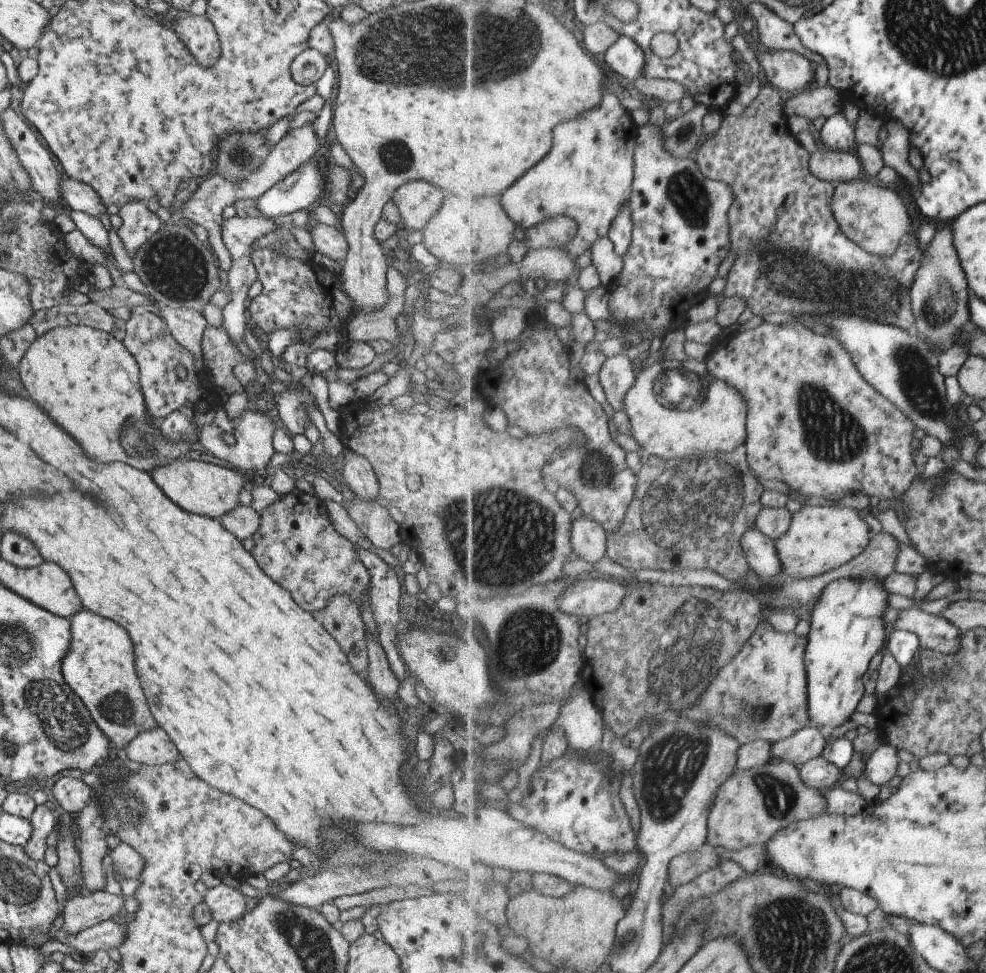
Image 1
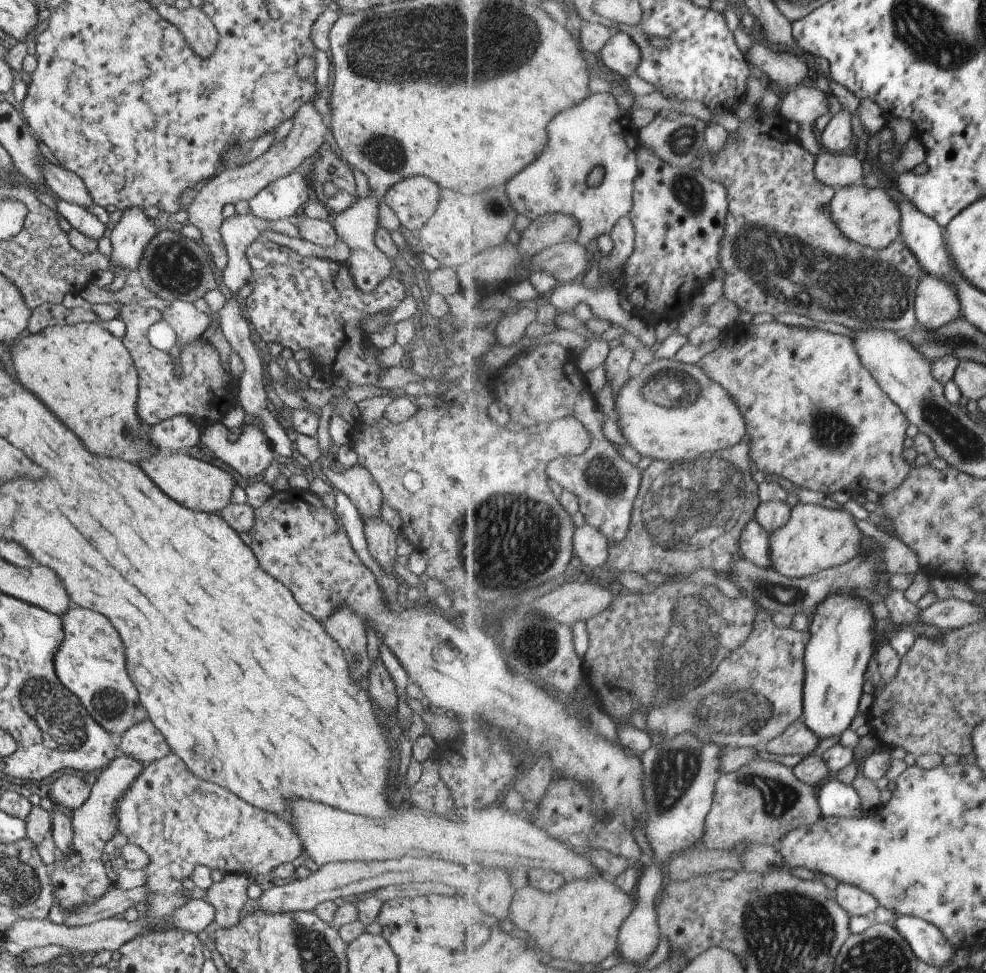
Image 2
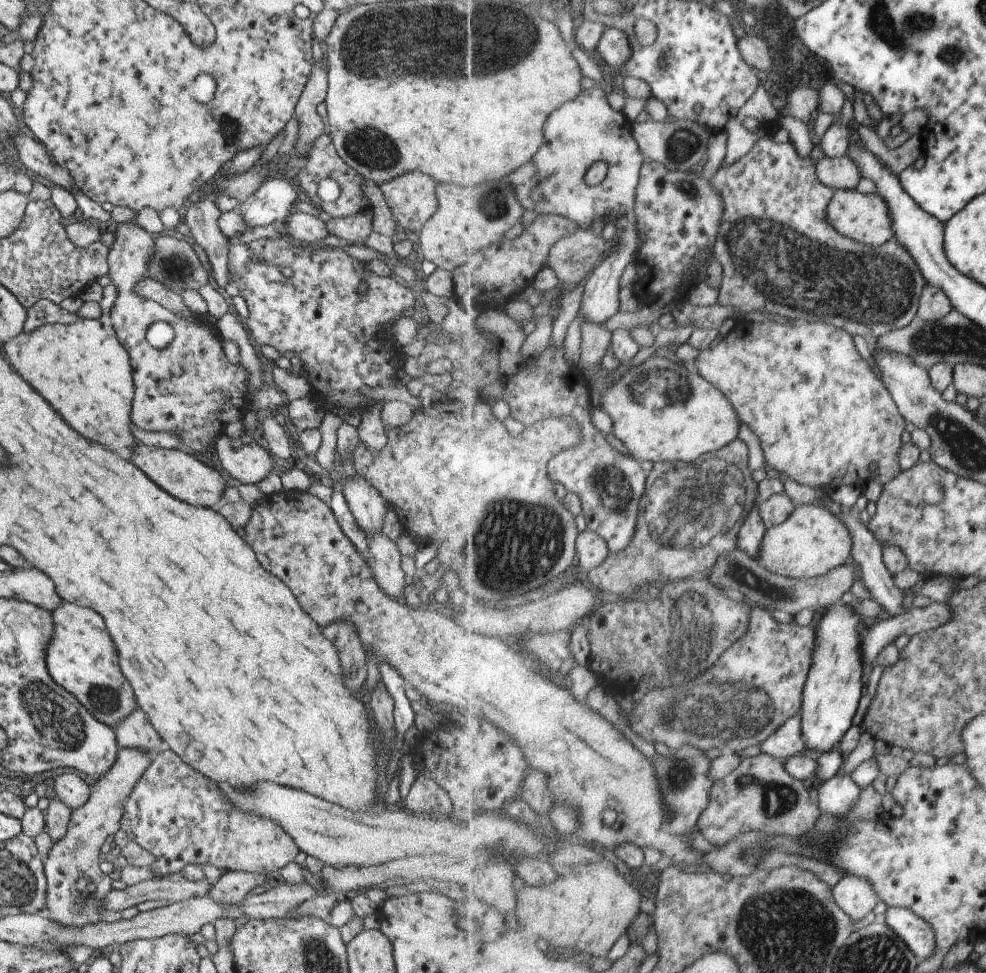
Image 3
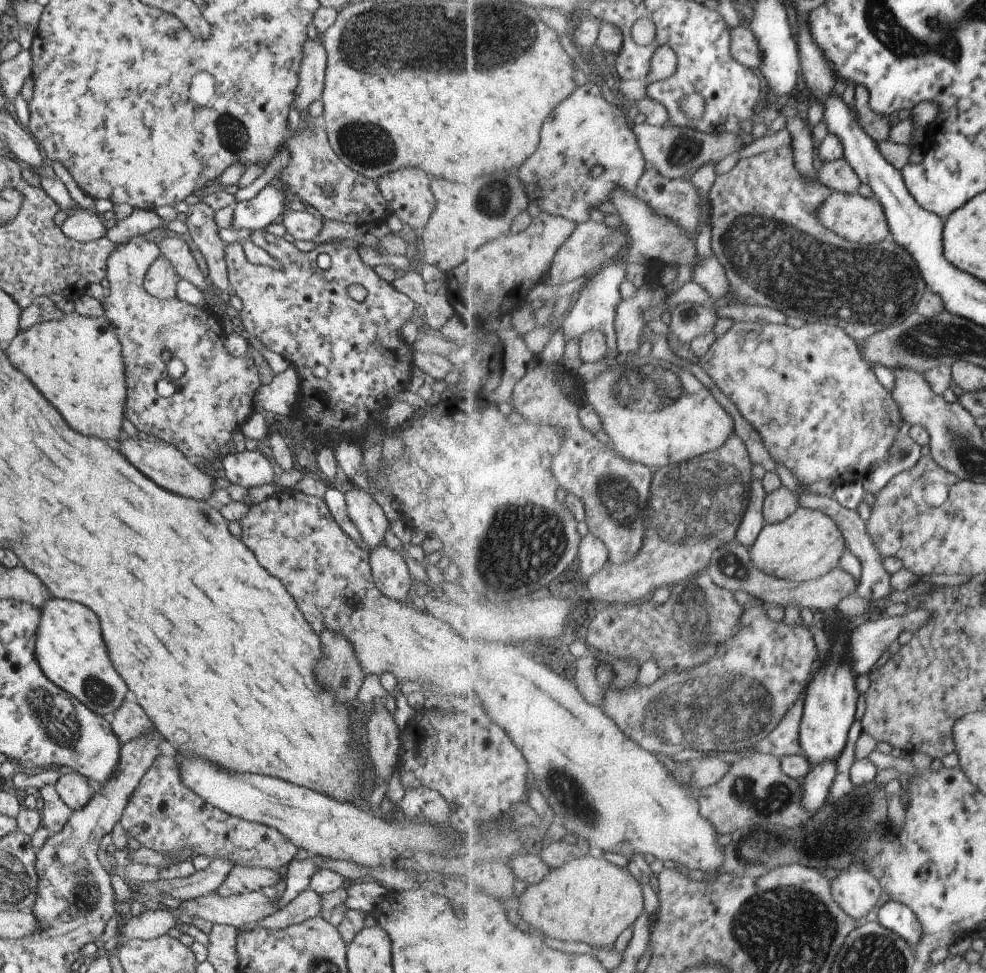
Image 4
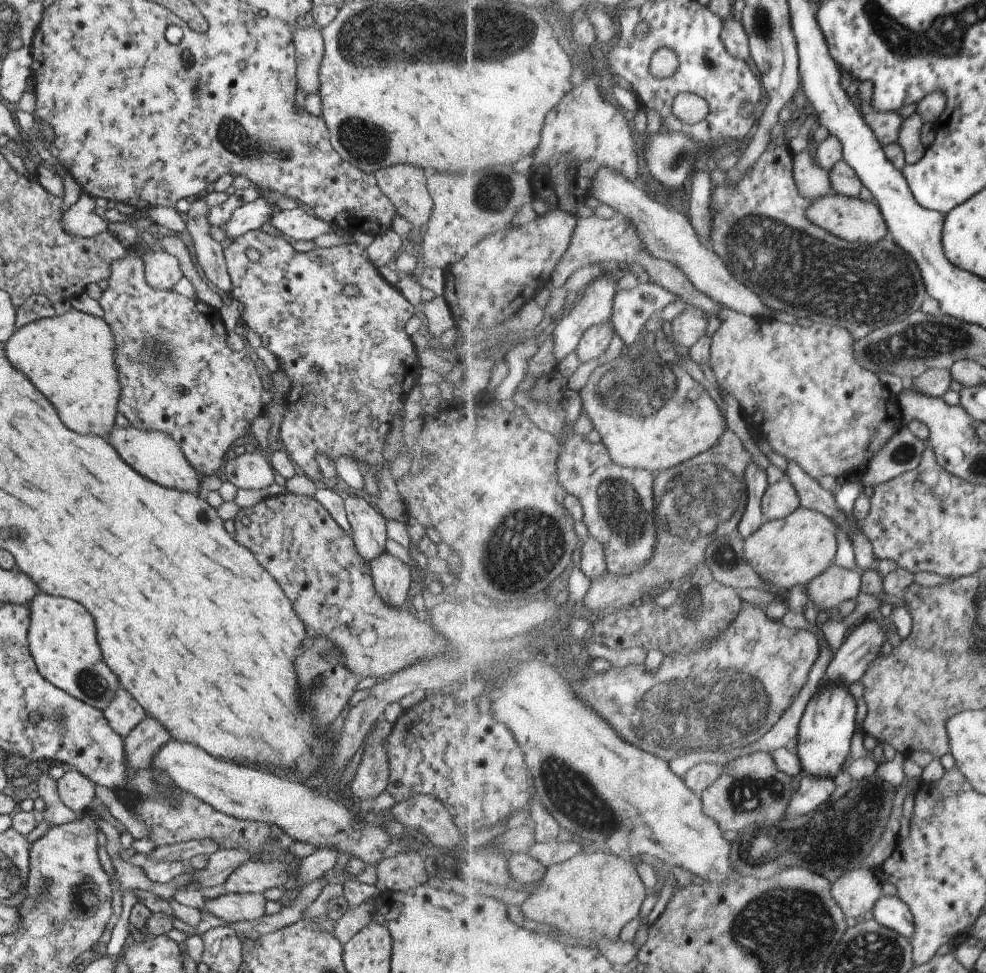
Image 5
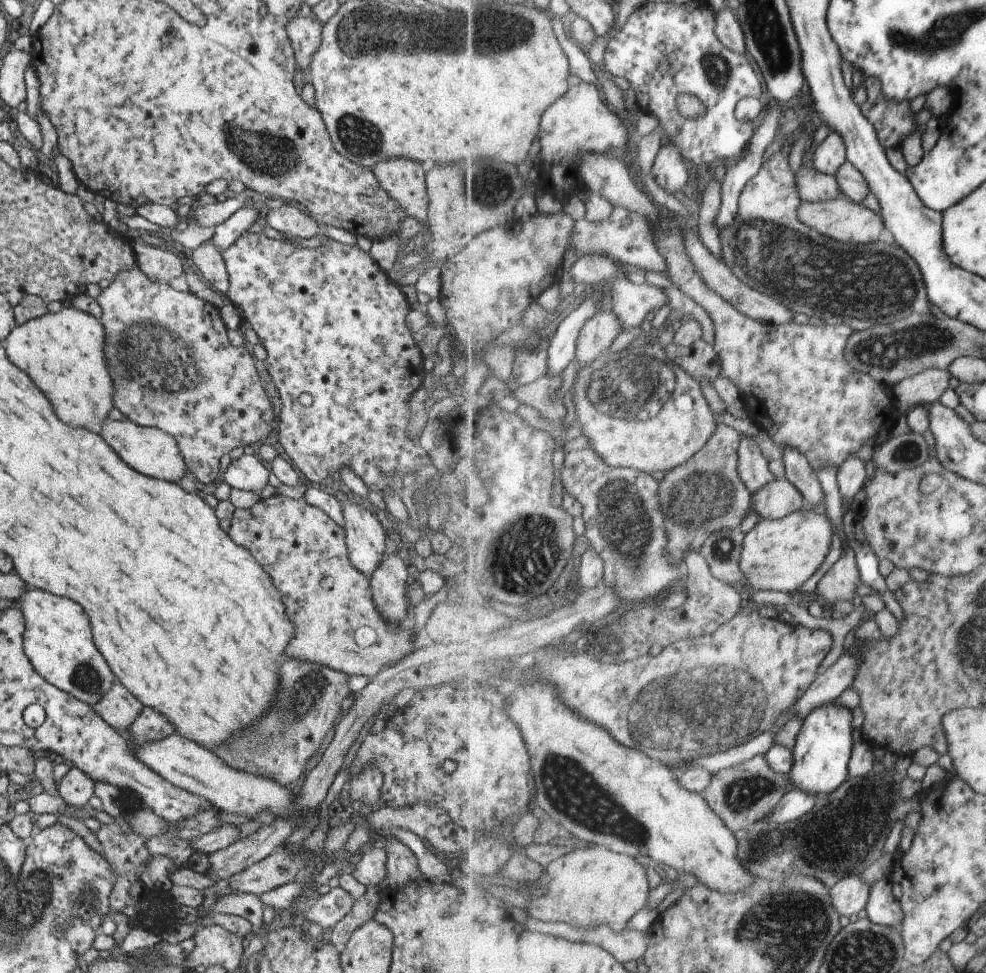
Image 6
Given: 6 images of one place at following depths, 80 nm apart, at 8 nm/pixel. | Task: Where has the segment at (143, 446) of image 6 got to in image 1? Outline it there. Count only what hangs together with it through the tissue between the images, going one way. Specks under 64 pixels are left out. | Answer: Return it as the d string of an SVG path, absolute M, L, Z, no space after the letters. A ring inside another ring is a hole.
M183 456L167 465L155 467L149 474L163 494L181 510L217 520L238 505L237 494L243 486L243 477L239 472L209 462L183 461Z

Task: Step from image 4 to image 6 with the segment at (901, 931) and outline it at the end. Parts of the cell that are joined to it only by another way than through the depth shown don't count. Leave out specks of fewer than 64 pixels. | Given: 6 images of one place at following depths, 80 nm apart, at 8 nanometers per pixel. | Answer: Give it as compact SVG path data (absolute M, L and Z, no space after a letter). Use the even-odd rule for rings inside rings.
M887 876L887 881L883 879L875 882L872 886L870 899L866 906L868 918L874 923L888 927L897 927L901 930L905 918L905 911L901 900L893 896L891 890L891 879Z

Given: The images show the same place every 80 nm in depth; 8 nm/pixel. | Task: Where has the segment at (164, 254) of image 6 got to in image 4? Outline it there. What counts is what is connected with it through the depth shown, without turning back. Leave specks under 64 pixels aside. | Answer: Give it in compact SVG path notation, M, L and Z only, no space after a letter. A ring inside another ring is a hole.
M158 256L152 263L147 264L143 274L142 287L152 297L171 300L175 298L176 274L172 269L168 256Z

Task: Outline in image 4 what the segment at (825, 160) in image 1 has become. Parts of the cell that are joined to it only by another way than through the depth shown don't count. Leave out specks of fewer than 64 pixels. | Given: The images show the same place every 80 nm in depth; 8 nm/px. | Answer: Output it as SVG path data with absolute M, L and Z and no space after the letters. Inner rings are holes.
M843 157L836 161L825 161L818 170L817 178L834 191L857 193L862 180L856 169Z

